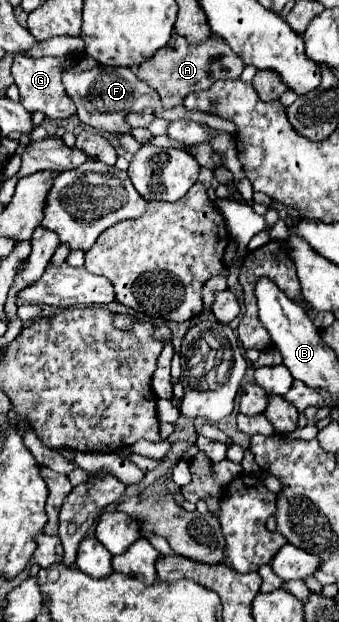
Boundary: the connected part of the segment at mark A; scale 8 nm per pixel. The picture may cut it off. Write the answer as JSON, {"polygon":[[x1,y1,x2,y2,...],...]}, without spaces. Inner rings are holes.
{"polygon":[[175,34,173,40,169,40,169,44,165,46,165,50,157,52,157,56,153,56,153,60,147,60,145,64,139,66,137,78,143,80,145,84,149,84,159,94,163,108,169,110,169,108,183,104,187,94,209,90,213,86,213,80,239,78,243,68,245,68,245,64,241,64,241,60,237,60,237,56,233,56,231,48,219,36,211,36,209,40,205,40,197,46,189,46,183,36]]}

